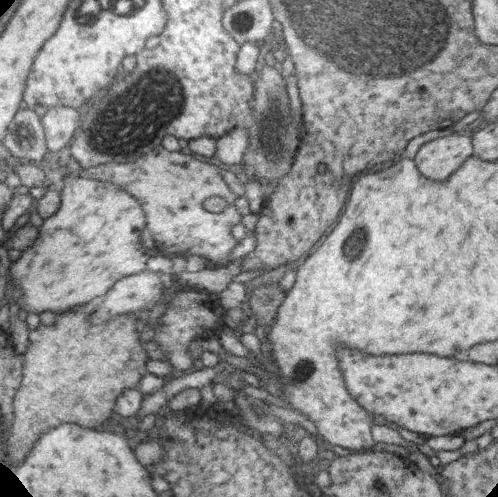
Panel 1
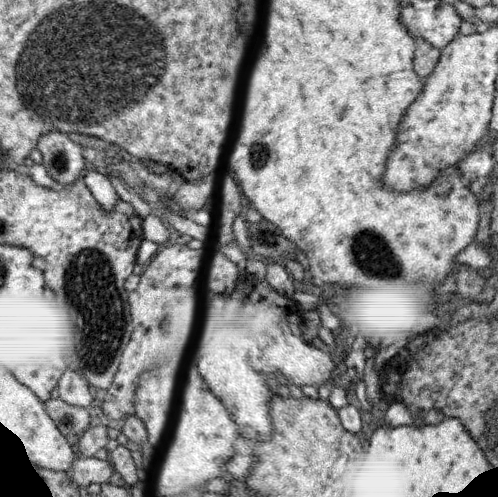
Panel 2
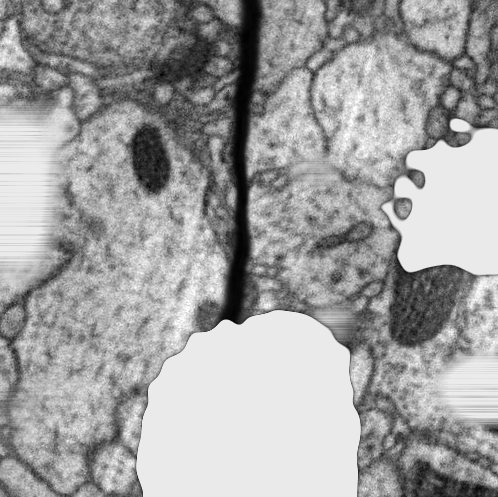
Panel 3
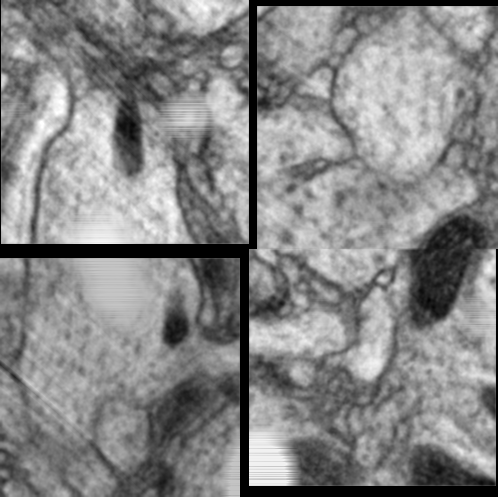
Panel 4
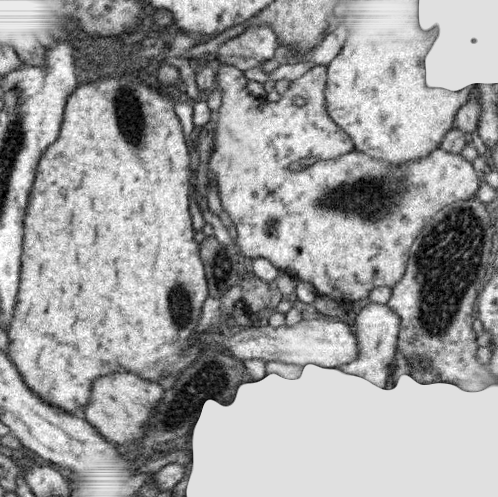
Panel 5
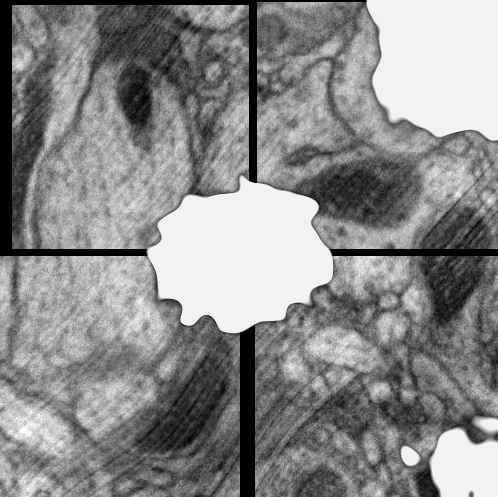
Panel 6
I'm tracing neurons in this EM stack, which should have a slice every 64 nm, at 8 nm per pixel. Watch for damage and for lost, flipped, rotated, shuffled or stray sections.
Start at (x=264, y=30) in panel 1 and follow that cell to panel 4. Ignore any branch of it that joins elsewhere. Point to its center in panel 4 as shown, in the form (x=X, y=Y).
(x=377, y=437)

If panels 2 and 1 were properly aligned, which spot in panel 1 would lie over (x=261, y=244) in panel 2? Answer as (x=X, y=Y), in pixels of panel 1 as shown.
(x=264, y=286)

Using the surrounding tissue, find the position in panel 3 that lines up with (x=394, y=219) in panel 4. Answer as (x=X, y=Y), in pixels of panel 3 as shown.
(x=374, y=216)

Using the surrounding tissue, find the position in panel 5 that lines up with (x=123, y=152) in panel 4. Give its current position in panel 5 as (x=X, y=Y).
(x=128, y=160)

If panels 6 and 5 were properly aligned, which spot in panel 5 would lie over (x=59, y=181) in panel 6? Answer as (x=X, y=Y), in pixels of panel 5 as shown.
(x=44, y=180)

